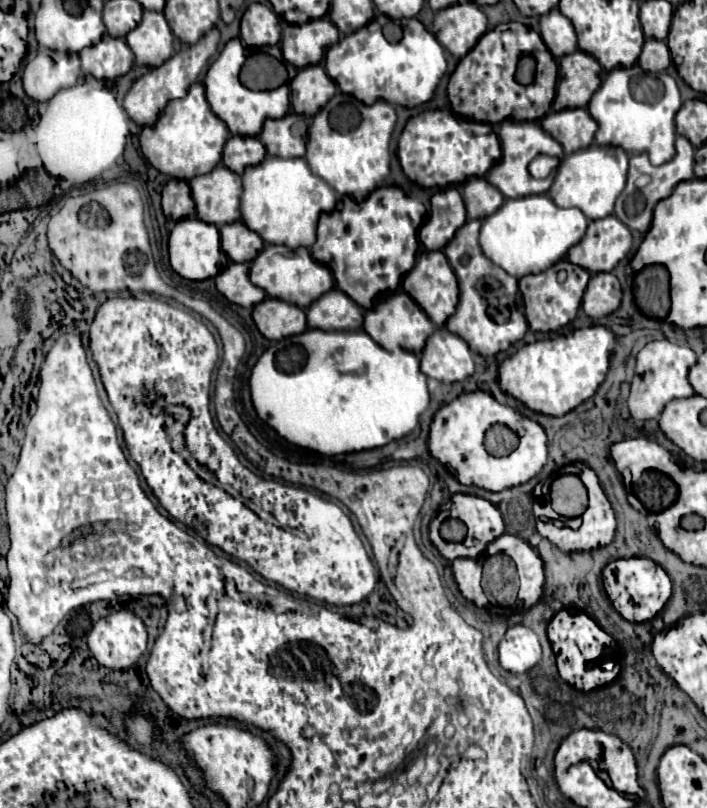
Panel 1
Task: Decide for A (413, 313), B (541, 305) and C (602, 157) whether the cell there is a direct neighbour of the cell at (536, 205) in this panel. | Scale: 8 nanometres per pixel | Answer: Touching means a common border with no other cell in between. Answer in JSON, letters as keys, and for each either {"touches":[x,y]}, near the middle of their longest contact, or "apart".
{"A":"apart","B":{"touches":[544,270]},"C":{"touches":[567,207]}}

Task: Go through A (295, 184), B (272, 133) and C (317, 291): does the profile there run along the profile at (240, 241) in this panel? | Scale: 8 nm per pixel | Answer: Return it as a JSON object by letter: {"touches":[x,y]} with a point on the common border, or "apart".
{"A":{"touches":[253,230]},"B":"apart","C":{"touches":[257,255]}}

